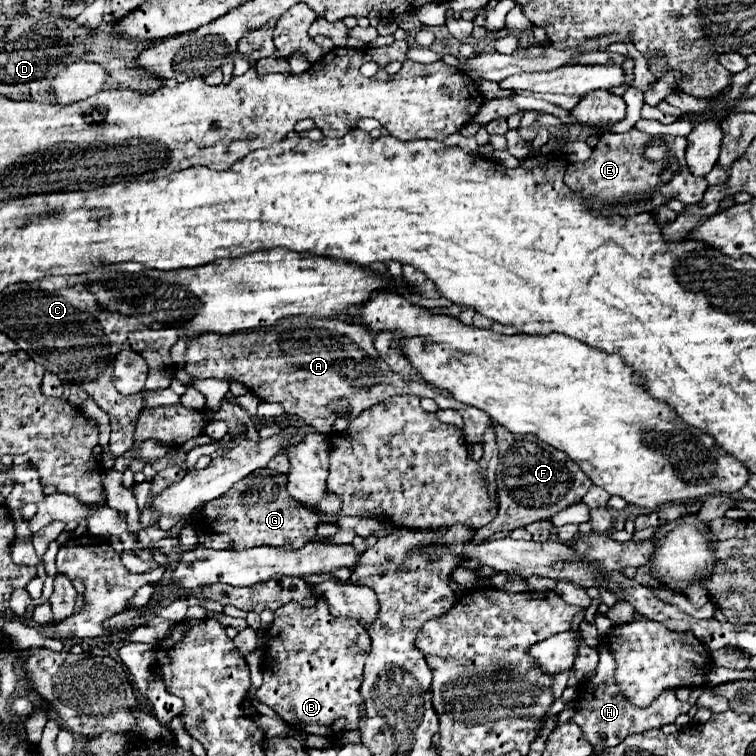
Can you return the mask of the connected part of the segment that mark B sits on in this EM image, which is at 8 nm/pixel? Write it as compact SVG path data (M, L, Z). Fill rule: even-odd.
M289 602L275 610L275 620L267 630L271 638L271 652L265 656L263 670L263 686L257 690L257 700L269 708L273 708L285 724L303 732L335 738L343 730L357 730L361 720L361 682L363 682L363 664L371 648L369 634L361 624L349 618L329 616L327 604L315 604L311 608L303 608L297 602Z

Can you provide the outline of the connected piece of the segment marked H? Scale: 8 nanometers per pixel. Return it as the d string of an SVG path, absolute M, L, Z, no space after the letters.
M605 644L605 650L599 648L599 666L597 666L595 676L587 684L589 684L589 690L583 692L583 698L587 700L587 706L579 706L577 714L573 716L573 722L581 726L581 730L585 732L585 738L591 742L591 746L595 748L595 752L603 752L605 748L617 746L629 734L647 732L647 730L661 728L665 724L675 722L675 718L679 714L687 714L689 712L689 708L695 704L697 696L701 694L701 690L705 690L703 686L701 688L695 688L691 692L691 698L687 702L679 702L675 698L675 690L665 690L647 708L635 708L623 696L623 692L619 690L619 686L615 682L615 660L613 660L613 654L609 650L609 644Z

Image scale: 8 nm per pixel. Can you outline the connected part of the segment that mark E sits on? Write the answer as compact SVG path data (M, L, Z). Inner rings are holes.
M631 128L625 134L601 134L597 148L591 152L587 162L569 164L565 172L565 184L581 194L587 200L587 208L597 216L637 216L643 212L653 214L659 206L667 204L667 200L677 198L683 204L699 204L709 184L701 176L693 176L689 168L685 168L685 138L663 136L651 138L637 128ZM653 142L665 144L665 154L659 160L649 160L645 156L647 148Z

